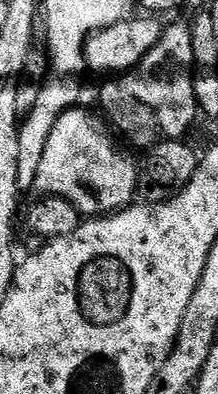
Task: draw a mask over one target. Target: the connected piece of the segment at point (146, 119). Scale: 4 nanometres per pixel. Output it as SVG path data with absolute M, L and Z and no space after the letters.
M186 19L167 25L142 62L131 71L113 77L101 90L103 115L142 148L183 139L200 114L196 102L195 61L191 23Z

